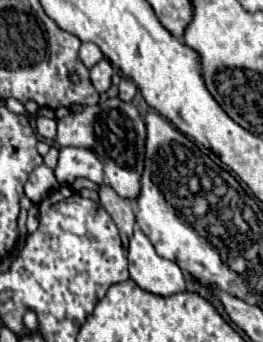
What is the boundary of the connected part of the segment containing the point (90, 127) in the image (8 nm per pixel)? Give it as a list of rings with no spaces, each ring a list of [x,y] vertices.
[[[109,98],[95,106],[85,106],[81,112],[69,112],[57,122],[57,144],[63,146],[83,146],[97,154],[103,162],[105,180],[117,190],[119,196],[135,200],[141,190],[141,172],[145,158],[145,122],[139,110],[119,98]]]

